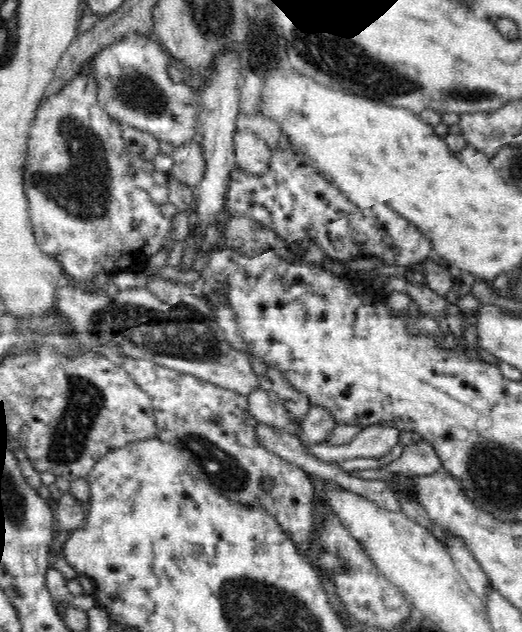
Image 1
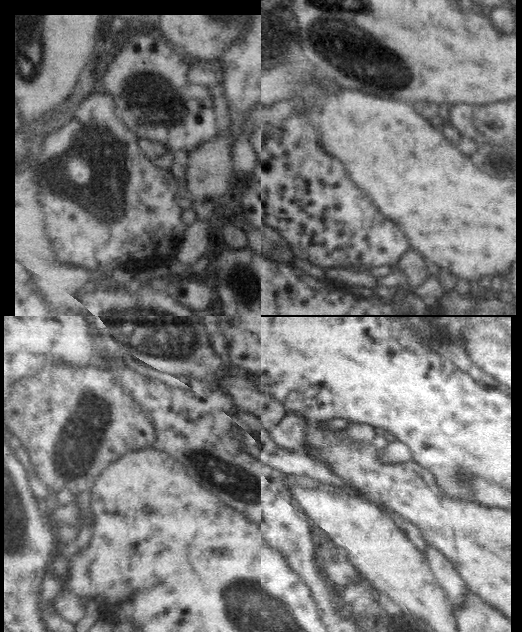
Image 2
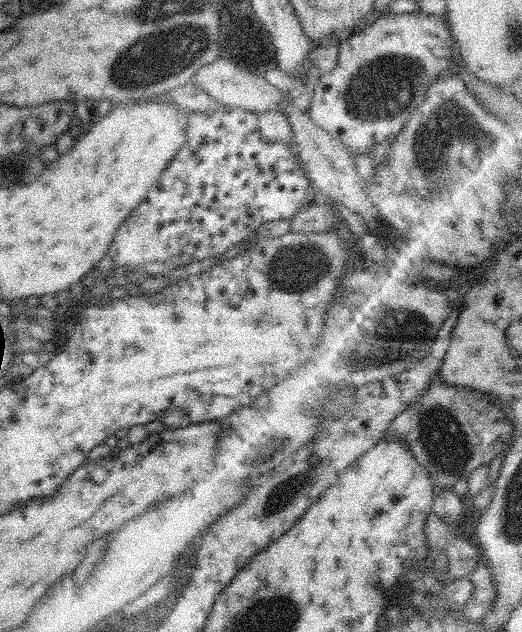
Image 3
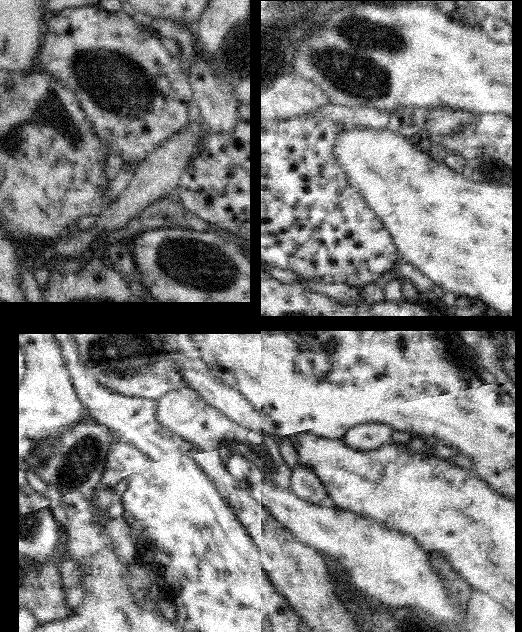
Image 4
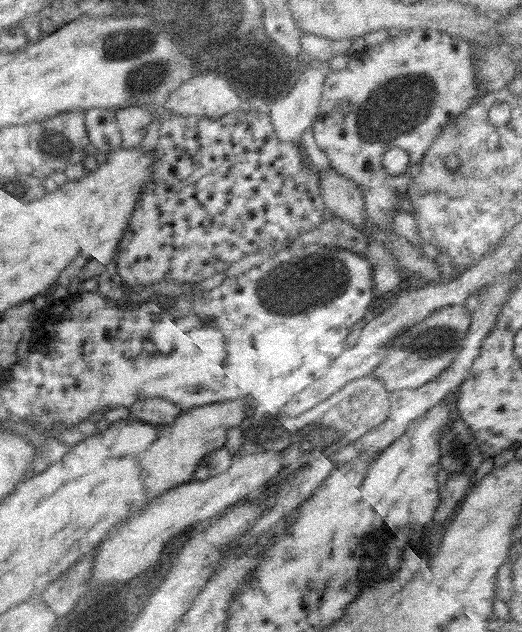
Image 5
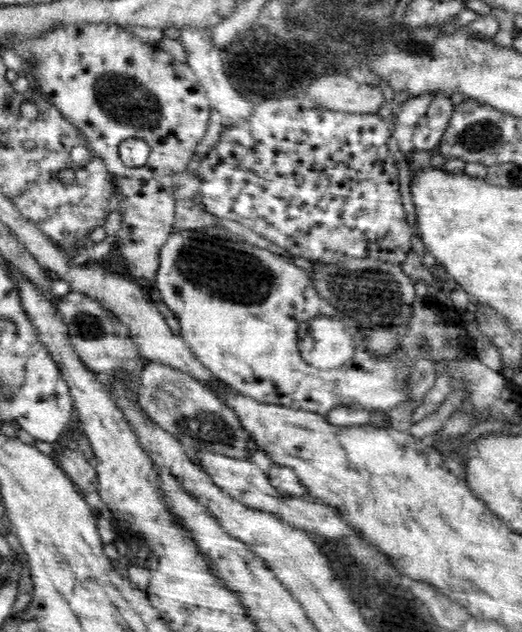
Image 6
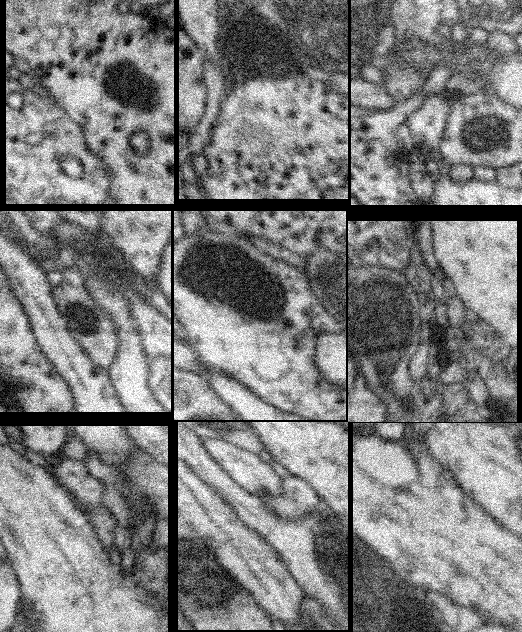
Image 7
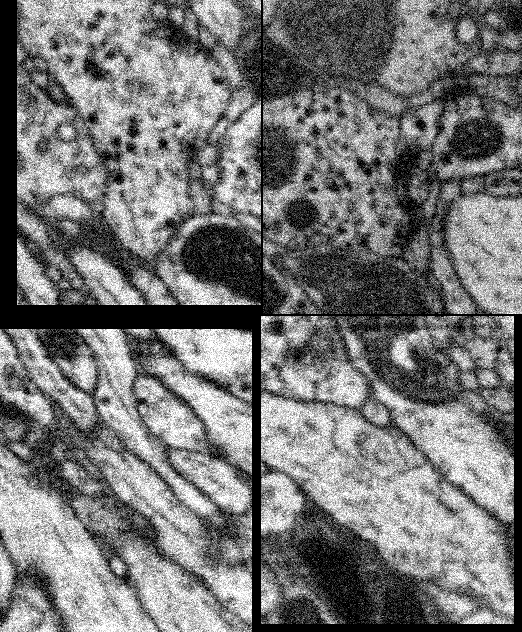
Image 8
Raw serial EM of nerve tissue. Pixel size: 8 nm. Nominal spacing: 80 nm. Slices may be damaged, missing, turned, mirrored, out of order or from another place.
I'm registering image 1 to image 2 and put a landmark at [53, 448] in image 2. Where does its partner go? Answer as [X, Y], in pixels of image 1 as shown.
[50, 438]

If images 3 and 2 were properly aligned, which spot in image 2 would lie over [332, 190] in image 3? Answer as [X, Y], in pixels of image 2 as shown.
[208, 202]

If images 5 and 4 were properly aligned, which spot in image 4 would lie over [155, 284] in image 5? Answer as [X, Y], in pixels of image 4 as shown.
[354, 277]

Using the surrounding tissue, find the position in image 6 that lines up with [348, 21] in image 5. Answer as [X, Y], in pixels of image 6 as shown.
[173, 14]

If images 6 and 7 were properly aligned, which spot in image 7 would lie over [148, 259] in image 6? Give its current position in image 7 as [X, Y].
[154, 257]

